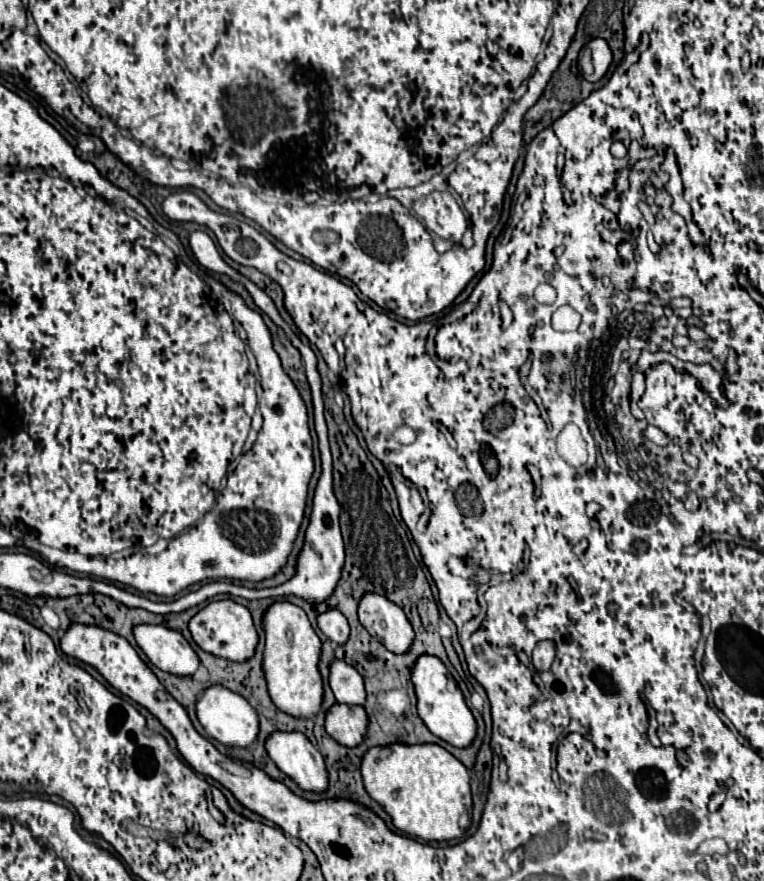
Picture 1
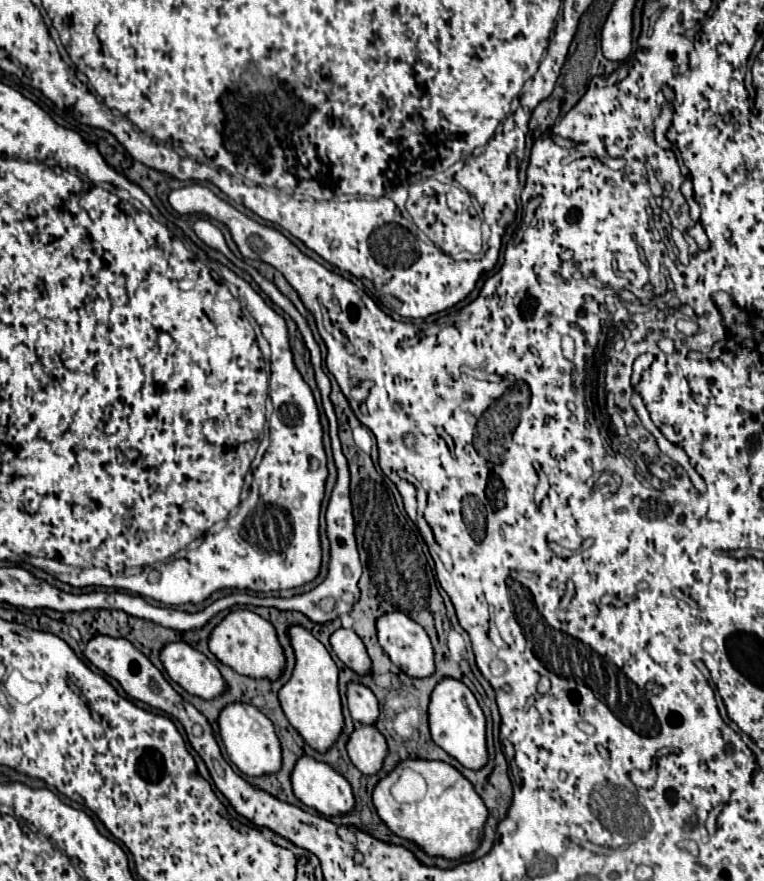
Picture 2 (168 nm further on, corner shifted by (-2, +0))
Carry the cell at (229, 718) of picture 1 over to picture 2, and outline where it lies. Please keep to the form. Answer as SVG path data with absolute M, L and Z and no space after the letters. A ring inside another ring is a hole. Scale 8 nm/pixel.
M231 703L221 709L217 717L217 725L229 759L245 775L265 775L279 771L279 763L281 763L279 739L275 739L275 729L271 727L271 721L257 707L249 703Z

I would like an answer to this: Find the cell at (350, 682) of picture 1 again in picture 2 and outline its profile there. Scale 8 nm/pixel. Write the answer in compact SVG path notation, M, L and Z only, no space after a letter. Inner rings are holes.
M351 681L347 685L347 707L353 721L357 723L373 725L379 717L379 703L377 703L375 693L359 681Z

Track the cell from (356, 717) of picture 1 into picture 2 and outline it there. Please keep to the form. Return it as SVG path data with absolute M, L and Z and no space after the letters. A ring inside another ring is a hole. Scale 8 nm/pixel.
M355 723L355 729L347 741L347 753L361 773L365 775L377 773L385 759L385 751L387 751L385 737L379 733L375 725Z

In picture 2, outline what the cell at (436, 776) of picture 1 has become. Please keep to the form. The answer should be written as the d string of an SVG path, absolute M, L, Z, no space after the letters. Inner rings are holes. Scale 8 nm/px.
M407 759L405 765L419 775L423 775L427 783L427 793L417 803L397 803L389 789L379 789L379 783L373 789L373 805L387 823L387 827L413 843L417 843L429 855L441 855L447 859L457 859L461 855L473 853L483 837L483 825L487 819L487 807L481 797L475 793L471 781L467 781L459 769L445 761L429 761L429 759Z

